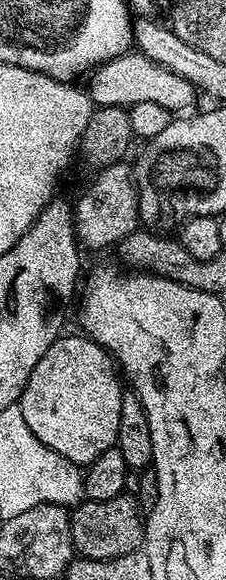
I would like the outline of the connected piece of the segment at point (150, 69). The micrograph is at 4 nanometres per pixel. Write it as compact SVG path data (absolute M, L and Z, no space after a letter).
M128 53L117 59L110 59L90 72L91 87L89 94L96 107L122 107L130 109L141 101L154 101L156 105L165 105L172 113L183 113L186 107L195 103L197 88L185 77L157 65L138 53Z

